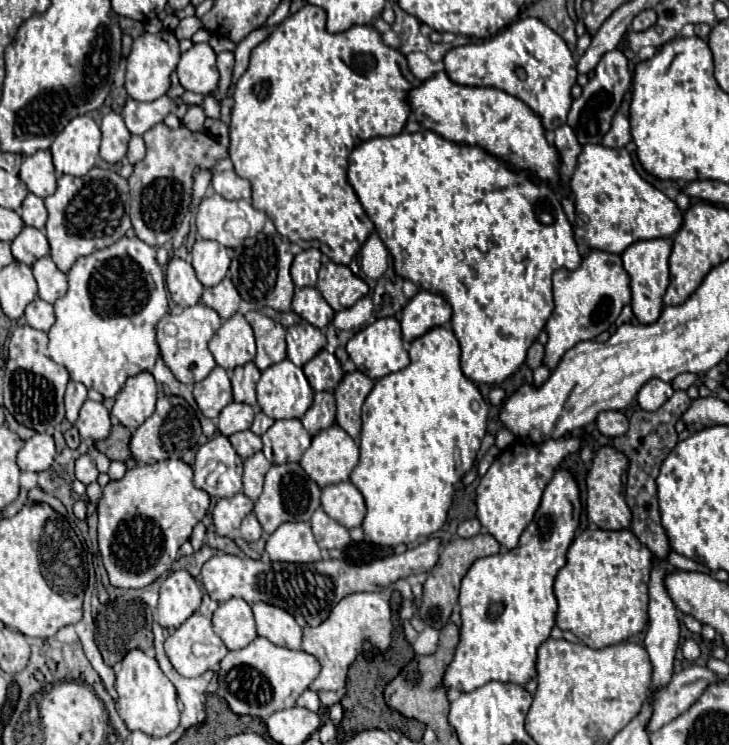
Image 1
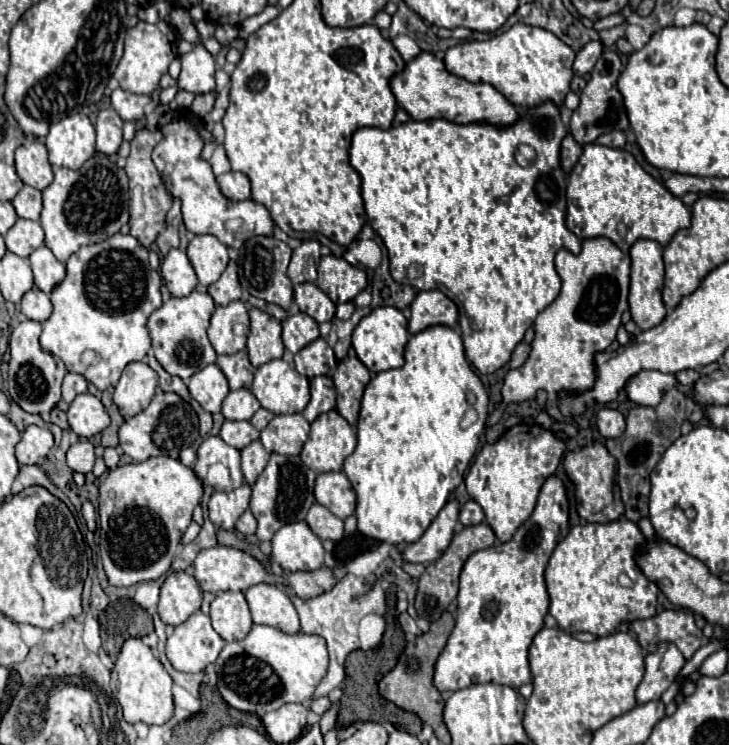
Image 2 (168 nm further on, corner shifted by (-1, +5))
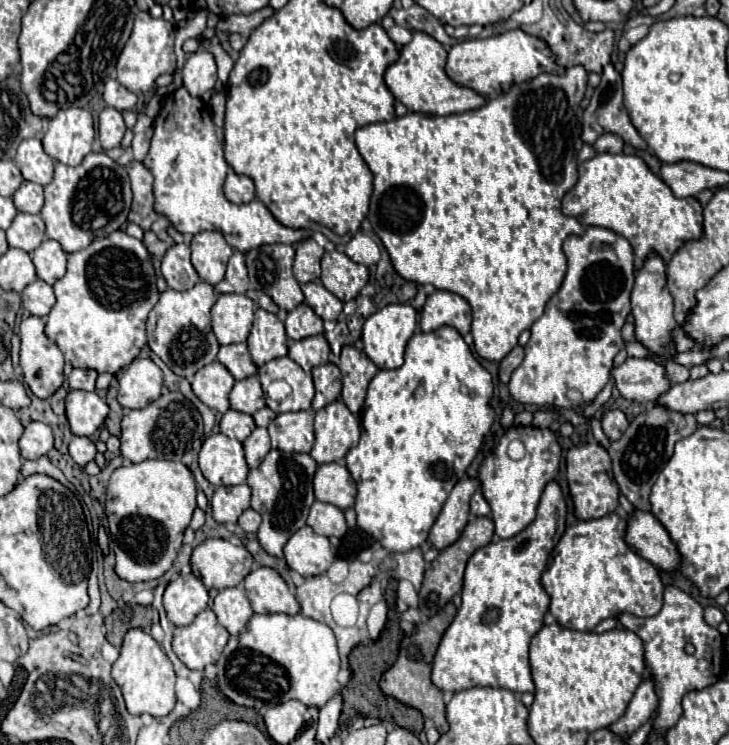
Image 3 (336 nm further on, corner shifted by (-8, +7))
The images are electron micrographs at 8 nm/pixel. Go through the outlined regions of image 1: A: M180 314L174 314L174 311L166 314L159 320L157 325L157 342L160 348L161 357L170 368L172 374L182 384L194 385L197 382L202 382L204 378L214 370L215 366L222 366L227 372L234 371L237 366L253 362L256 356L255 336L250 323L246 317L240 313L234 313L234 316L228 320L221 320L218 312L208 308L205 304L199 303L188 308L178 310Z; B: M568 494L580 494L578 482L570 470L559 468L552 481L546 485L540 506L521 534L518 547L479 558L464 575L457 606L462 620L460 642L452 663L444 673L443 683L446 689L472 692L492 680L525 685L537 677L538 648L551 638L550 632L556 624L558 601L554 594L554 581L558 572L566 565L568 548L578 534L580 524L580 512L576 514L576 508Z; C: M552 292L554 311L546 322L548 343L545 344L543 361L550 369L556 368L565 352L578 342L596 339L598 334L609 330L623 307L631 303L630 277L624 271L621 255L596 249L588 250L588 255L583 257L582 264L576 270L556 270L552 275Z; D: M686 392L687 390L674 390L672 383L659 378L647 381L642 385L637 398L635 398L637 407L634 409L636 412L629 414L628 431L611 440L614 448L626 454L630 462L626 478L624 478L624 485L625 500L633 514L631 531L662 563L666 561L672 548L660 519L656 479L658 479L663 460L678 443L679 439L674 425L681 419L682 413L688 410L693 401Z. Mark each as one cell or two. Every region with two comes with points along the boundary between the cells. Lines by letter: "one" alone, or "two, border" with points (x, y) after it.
A: two, border (223, 320), (208, 343), (209, 351), (217, 365)
B: one
C: one
D: two, border (675, 390), (654, 411), (636, 407)

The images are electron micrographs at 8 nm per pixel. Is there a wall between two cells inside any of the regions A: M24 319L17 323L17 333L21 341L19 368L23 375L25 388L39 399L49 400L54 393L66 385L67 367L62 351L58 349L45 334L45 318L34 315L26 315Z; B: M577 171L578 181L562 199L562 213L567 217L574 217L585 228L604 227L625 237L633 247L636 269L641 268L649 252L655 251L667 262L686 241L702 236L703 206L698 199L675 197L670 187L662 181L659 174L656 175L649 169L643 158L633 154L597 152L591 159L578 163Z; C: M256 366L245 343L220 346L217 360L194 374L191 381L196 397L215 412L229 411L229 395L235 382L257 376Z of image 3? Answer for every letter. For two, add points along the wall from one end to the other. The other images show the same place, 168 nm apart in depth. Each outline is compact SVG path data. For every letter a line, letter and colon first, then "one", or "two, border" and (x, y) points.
A: one
B: one
C: two, border (217, 359), (227, 370), (235, 381)

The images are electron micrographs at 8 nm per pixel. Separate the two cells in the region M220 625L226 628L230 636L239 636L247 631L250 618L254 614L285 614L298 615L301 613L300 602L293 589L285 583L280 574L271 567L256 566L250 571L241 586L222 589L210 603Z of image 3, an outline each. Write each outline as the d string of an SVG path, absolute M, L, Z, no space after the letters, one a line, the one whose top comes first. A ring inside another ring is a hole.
M256 566L245 577L242 586L255 614L293 616L301 613L293 589L271 567Z
M242 585L222 589L216 594L210 607L230 636L239 636L247 631L250 618L255 614Z

